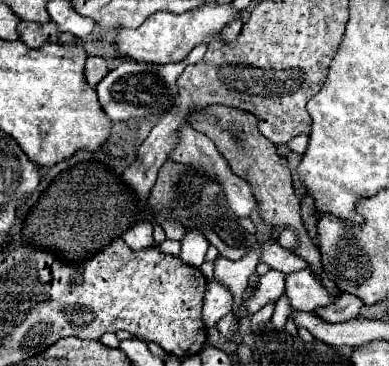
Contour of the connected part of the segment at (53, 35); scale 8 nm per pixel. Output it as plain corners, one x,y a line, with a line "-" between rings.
21,21
19,23
19,39
29,47
41,47
47,41
53,41
53,43
75,43
75,37
69,35
69,33
59,31
57,23
53,23
53,21
45,23
45,25

